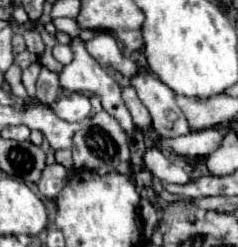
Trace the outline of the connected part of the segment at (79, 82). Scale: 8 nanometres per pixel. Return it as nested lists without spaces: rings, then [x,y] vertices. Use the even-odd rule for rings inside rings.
[[[57,18],[57,20],[53,20],[55,22],[55,28],[57,30],[63,30],[63,32],[67,32],[67,34],[71,34],[73,36],[73,50],[75,50],[75,62],[71,62],[71,66],[65,66],[63,68],[63,72],[59,74],[59,80],[61,80],[61,86],[65,88],[65,90],[71,90],[71,92],[95,92],[99,98],[101,98],[101,104],[103,104],[103,110],[105,112],[109,112],[111,116],[115,116],[115,120],[121,124],[121,128],[125,130],[125,134],[127,134],[127,138],[129,138],[129,142],[133,142],[133,134],[137,132],[137,128],[135,128],[135,124],[133,124],[133,118],[131,118],[131,114],[129,114],[129,110],[127,110],[127,106],[125,106],[125,102],[123,102],[123,98],[121,98],[121,86],[107,74],[107,70],[97,62],[97,60],[93,60],[89,54],[87,54],[87,50],[85,50],[85,44],[79,40],[79,26],[77,26],[77,22],[75,20],[71,20],[71,18]]]

